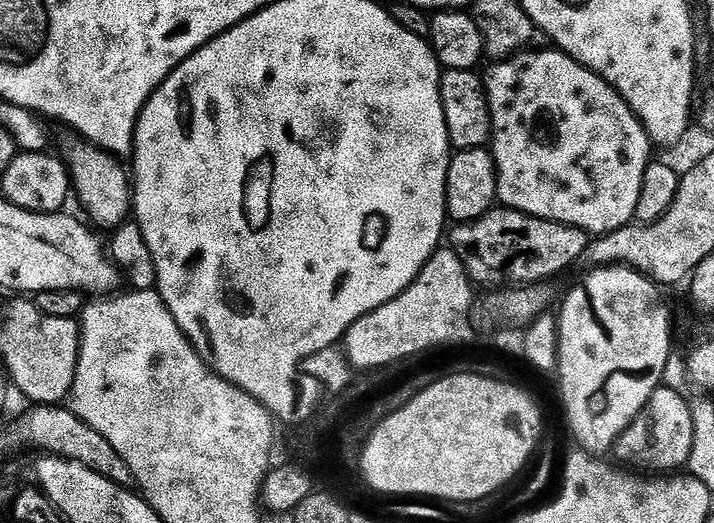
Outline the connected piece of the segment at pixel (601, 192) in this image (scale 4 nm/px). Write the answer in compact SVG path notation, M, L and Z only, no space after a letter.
M556 46L541 52L522 51L526 50L494 65L483 77L492 115L490 151L496 161L499 203L528 216L573 224L589 234L607 234L631 225L638 194L642 194L646 162L653 159L654 144L647 129L608 81L567 52Z

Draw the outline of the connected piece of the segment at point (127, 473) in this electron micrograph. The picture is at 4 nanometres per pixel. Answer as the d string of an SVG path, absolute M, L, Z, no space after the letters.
M41 404L40 406L44 412L36 410L36 416L32 416L32 420L22 420L23 424L30 426L30 439L40 440L39 449L50 451L59 457L77 460L79 464L102 474L102 478L120 484L124 488L133 487L130 466L126 466L122 454L118 454L118 450L114 450L114 446L110 446L110 442L106 442L106 438L102 438L102 434L98 434L94 426L82 422L82 418L78 418L78 414L74 414L67 406L62 406L59 412L56 412L56 409L61 406L58 404Z

